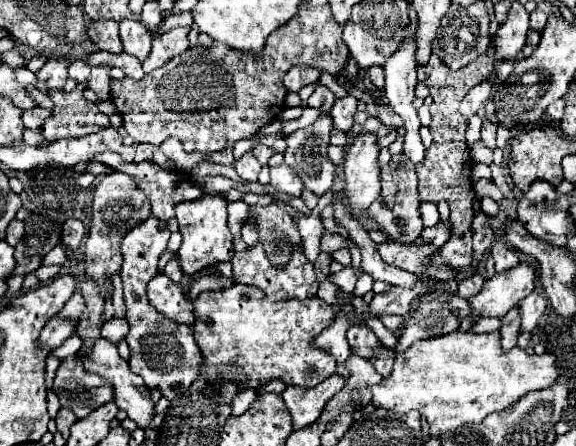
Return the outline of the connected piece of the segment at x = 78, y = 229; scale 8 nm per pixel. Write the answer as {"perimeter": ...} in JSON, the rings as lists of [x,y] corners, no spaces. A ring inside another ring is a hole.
{"perimeter":[[[66,219],[62,223],[62,239],[60,243],[66,245],[66,249],[78,249],[78,245],[82,242],[85,236],[85,228],[82,221],[78,219]]]}

